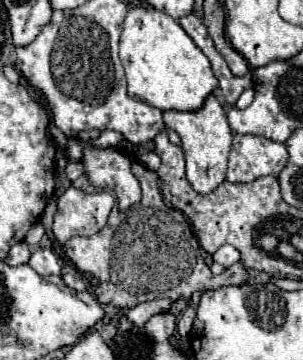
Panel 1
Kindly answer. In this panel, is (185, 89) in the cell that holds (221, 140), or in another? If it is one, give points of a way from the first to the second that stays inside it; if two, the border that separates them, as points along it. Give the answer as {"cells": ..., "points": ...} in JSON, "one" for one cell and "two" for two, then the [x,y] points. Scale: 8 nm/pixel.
{"cells":"two","points":[[162,112],[168,110],[196,111],[198,108],[202,107],[202,104],[205,102],[205,99],[207,99],[207,97],[210,94],[216,93]]}

